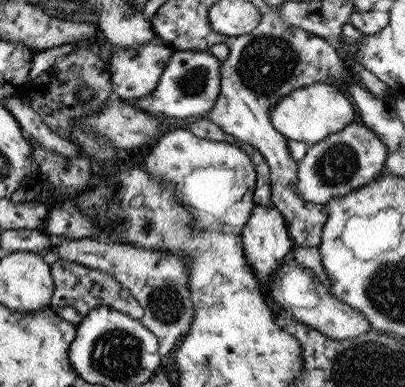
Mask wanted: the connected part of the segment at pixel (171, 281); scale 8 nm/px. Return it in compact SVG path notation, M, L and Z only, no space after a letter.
M83 238L58 239L55 246L51 248L51 253L57 255L57 259L71 260L83 267L105 272L127 289L142 309L140 323L157 339L160 357L172 352L171 349L176 349L179 336L186 334L191 326L193 307L189 300L185 258L181 254Z

